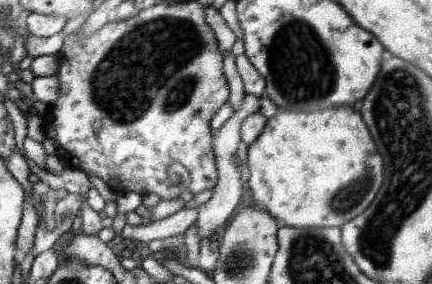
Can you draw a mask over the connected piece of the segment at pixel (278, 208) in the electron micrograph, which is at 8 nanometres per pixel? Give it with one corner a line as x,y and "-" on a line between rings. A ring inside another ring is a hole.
350,107
308,113
281,109
267,121
258,139
248,146
246,165
250,173
246,188
254,197
255,205
288,227
342,227
372,203
384,181
382,157
360,113

